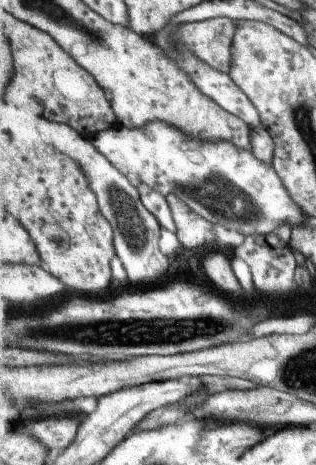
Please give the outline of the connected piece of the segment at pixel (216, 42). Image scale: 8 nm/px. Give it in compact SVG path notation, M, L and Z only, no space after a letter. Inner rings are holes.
M229 17L185 23L178 26L172 45L185 45L202 61L229 74L234 64L232 47L239 23Z

